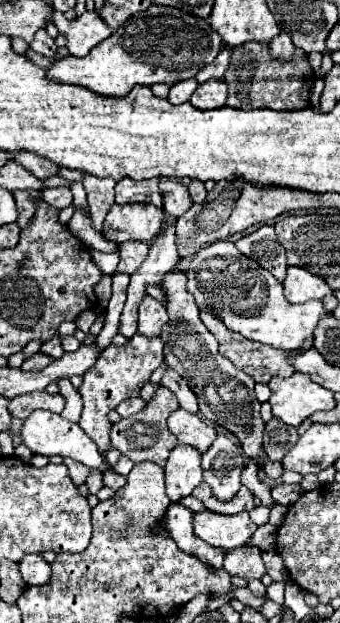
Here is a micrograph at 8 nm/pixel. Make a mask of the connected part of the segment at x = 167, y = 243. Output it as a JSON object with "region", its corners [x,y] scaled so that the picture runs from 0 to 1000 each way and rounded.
{"region":[[[497,360],[462,385],[444,392],[438,411],[421,421],[421,427],[385,440],[379,465],[374,465],[374,485],[356,504],[356,520],[350,520],[350,536],[385,543],[403,530],[403,494],[415,482],[426,478],[426,462],[444,456],[474,456],[485,440],[521,424],[526,408],[515,398],[515,360]]]}

